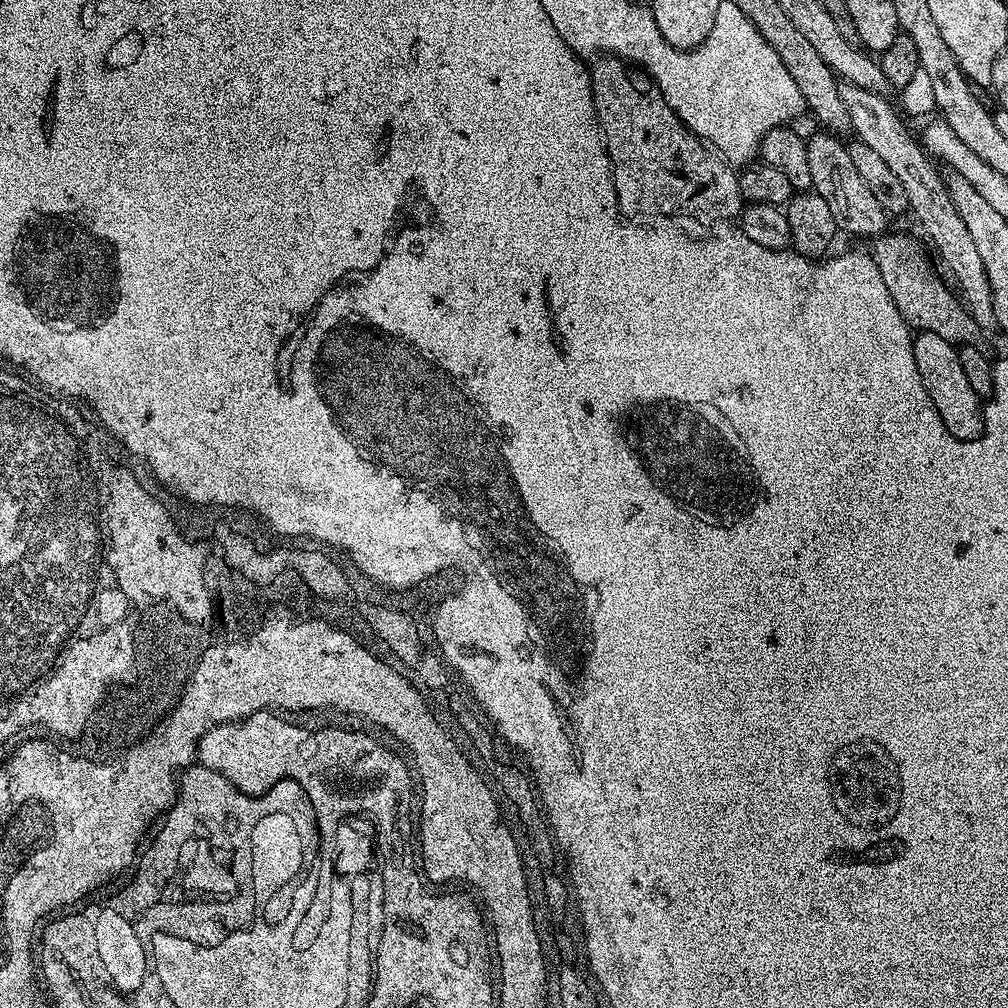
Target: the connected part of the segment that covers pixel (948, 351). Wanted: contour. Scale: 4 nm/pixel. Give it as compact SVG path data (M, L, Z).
M921 331L915 337L912 349L920 377L924 379L926 390L950 434L956 440L979 440L985 435L986 423L982 398L970 386L966 371L959 361L960 348L953 341L933 332Z

